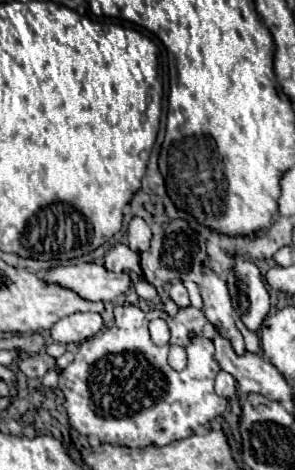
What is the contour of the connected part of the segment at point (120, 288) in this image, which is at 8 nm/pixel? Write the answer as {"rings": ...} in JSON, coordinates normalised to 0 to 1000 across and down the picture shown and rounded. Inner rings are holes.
{"rings":[[[261,560],[227,568],[186,568],[153,589],[166,602],[247,615],[261,628],[302,640],[383,640],[431,623],[451,594],[437,581],[383,581],[329,560]]]}

